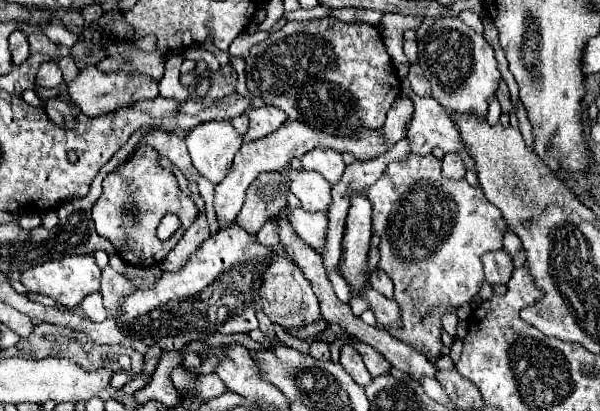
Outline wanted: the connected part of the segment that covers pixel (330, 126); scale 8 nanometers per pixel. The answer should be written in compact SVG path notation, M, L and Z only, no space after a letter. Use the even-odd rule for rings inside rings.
M333 16L309 20L309 22L287 22L281 30L271 32L265 42L251 48L245 60L247 88L253 96L265 100L275 108L281 108L291 120L303 122L311 128L323 128L325 132L355 132L355 128L379 130L385 122L385 114L401 92L401 82L391 56L383 44L381 34L369 24L345 24Z

